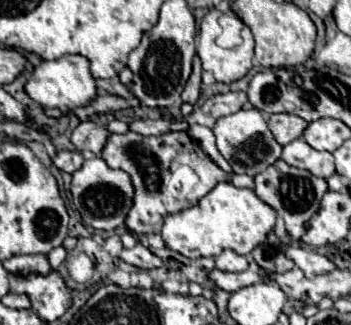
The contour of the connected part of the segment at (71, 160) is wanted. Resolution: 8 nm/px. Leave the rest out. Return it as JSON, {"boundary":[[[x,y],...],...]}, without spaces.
{"boundary":[[[58,151],[52,161],[54,161],[54,165],[56,165],[60,171],[74,173],[74,171],[78,171],[78,169],[82,167],[84,157],[82,157],[78,151]]]}

